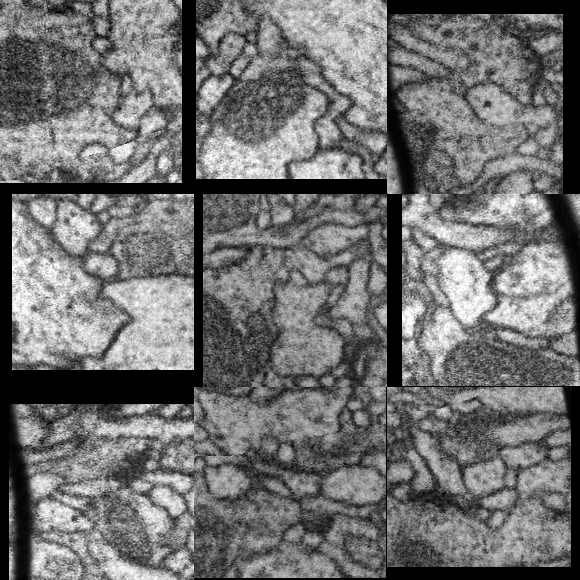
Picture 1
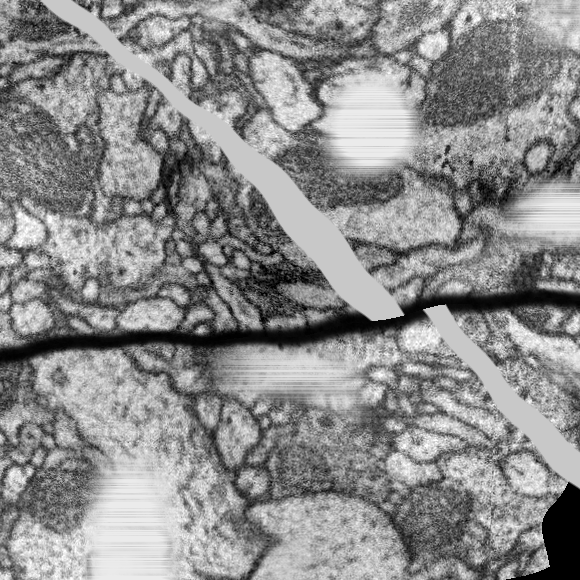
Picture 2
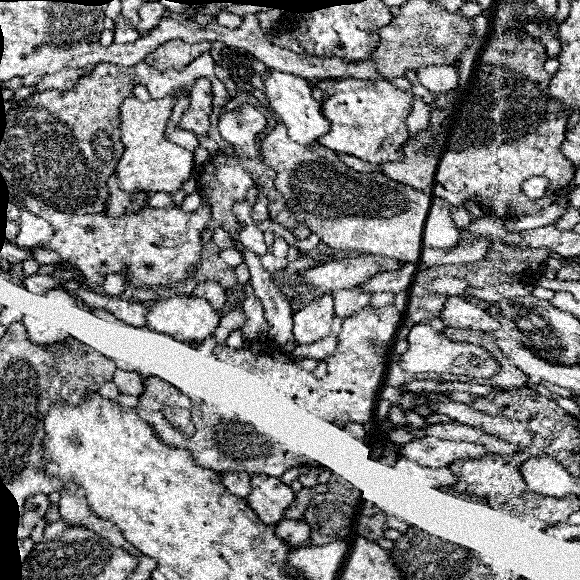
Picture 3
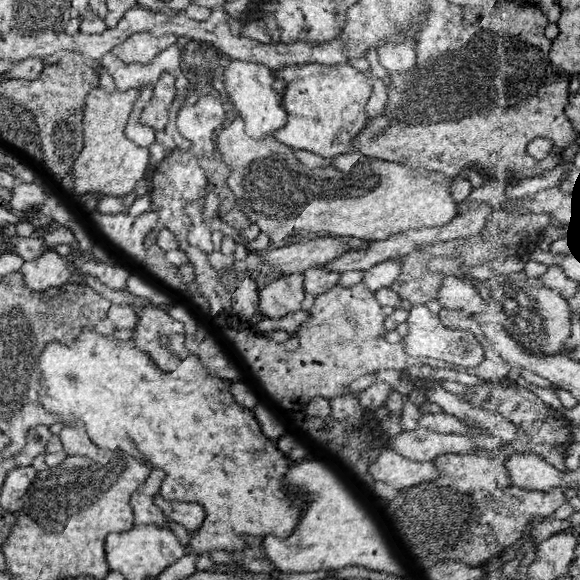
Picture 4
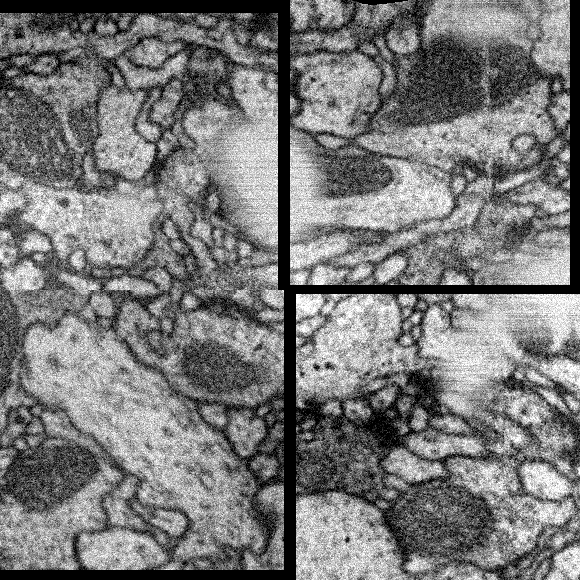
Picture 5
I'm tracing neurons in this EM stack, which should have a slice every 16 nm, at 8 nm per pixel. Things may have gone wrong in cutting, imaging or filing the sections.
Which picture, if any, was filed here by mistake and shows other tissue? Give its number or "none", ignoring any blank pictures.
none

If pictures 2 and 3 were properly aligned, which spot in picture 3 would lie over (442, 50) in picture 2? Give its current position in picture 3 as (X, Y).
(449, 87)

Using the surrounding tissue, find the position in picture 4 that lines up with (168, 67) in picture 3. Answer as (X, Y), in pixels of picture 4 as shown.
(135, 60)

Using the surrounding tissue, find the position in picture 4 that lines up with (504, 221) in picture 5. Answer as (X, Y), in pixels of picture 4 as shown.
(515, 229)

